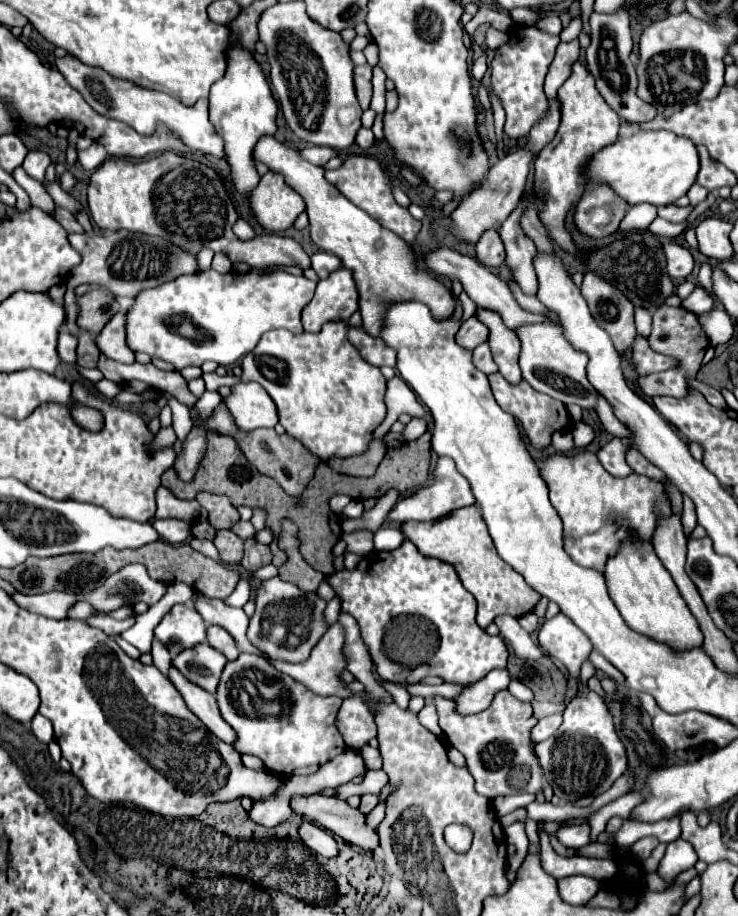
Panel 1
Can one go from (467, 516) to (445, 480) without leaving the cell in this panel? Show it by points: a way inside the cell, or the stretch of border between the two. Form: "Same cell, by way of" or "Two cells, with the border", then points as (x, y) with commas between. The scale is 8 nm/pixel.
Two cells, with the border (400, 527), (406, 521), (435, 521), (456, 509), (477, 504)

